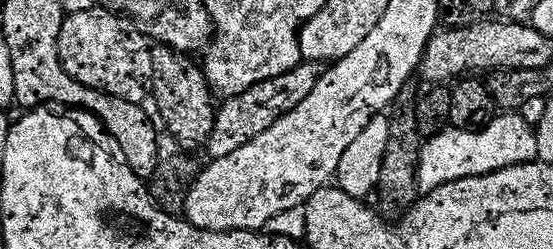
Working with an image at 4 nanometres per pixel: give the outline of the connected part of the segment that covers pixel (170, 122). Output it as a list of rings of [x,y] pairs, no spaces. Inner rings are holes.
[[[161,45],[151,46],[152,73],[154,74],[154,90],[152,103],[158,106],[157,118],[162,118],[161,126],[170,130],[174,138],[175,148],[186,153],[198,153],[209,144],[214,128],[216,114],[216,99],[206,79],[206,72],[201,66],[193,63],[189,54],[174,51],[171,47]]]

